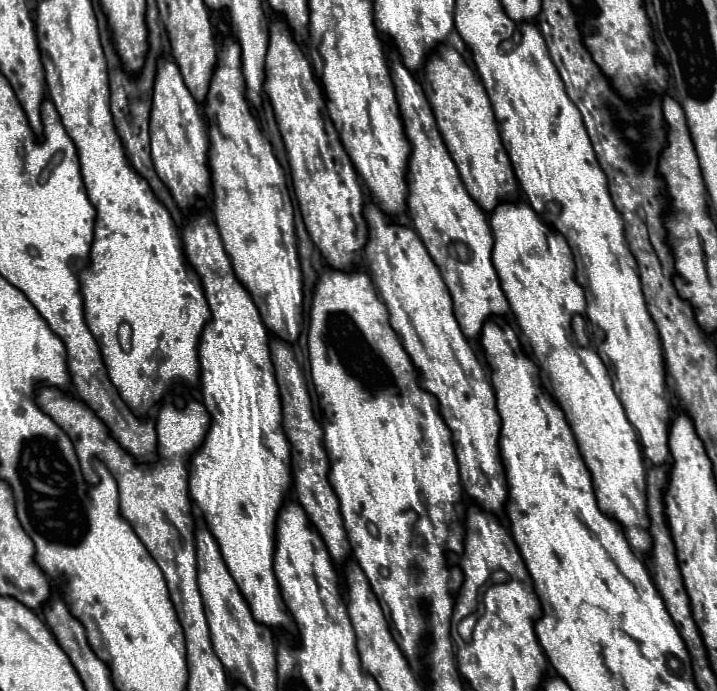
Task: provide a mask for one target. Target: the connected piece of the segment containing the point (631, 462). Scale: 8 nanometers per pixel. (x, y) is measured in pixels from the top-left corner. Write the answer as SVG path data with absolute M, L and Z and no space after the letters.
M527 201L499 205L489 215L489 223L491 223L493 235L495 235L493 265L497 269L501 289L509 301L511 313L515 315L515 323L519 325L521 333L527 337L527 341L531 345L533 357L537 359L539 367L543 369L543 373L549 379L551 393L553 393L557 405L563 409L563 413L567 417L567 423L575 435L579 453L581 453L587 469L591 471L599 509L603 509L603 515L615 519L621 525L631 549L635 553L647 557L653 549L653 539L649 533L651 519L647 515L647 487L645 487L647 471L643 465L643 455L641 455L641 447L637 441L637 433L635 433L633 425L627 421L623 405L611 387L611 377L609 377L607 367L603 365L603 361L595 349L581 347L575 341L571 319L577 313L585 315L585 295L573 277L575 263L573 263L571 249L569 249L567 241L563 239L563 235L551 233L551 229L547 229L547 225L543 225L543 221L539 221L539 215L531 209L531 205L527 205Z

